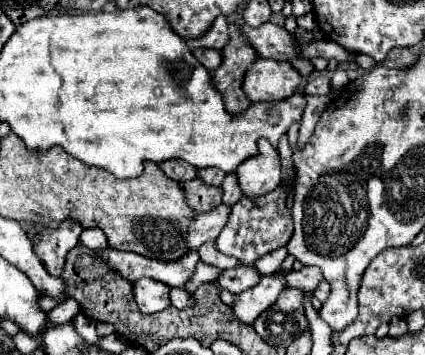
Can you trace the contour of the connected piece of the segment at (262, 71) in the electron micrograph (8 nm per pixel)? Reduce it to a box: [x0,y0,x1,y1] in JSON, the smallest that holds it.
[244,59,302,103]

